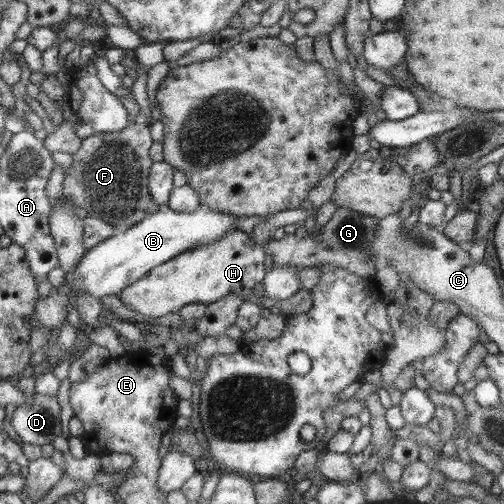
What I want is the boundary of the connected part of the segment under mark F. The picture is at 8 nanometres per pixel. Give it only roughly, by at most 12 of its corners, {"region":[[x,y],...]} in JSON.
{"region":[[140,120],[80,140],[61,194],[124,230],[157,212]]}

